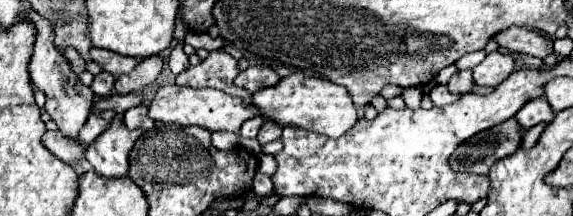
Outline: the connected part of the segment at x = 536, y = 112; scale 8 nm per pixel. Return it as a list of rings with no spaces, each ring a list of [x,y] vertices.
[[[536,98],[536,100],[530,100],[514,118],[518,118],[518,122],[524,126],[524,128],[532,128],[540,122],[544,124],[550,124],[554,120],[554,110],[552,106],[546,102],[546,98]]]

